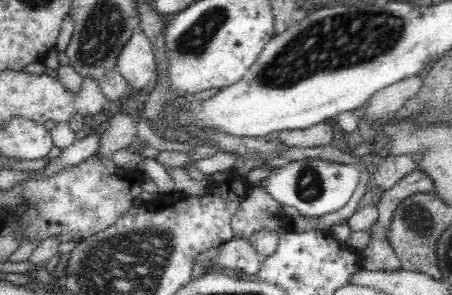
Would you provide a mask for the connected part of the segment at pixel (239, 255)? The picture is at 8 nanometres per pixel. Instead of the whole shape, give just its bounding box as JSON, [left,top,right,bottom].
[207,238,261,274]

